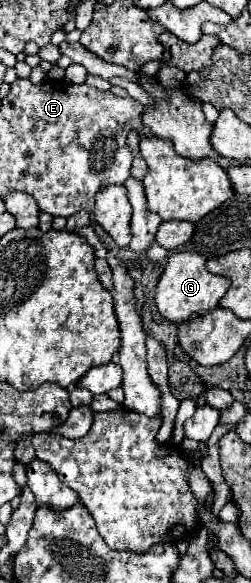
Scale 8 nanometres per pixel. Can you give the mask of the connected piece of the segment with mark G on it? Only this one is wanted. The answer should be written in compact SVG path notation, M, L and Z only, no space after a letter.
M170 253L164 273L156 285L156 307L162 317L180 323L194 313L206 313L218 307L218 301L226 295L230 281L222 275L214 275L206 269L204 257L198 253Z

